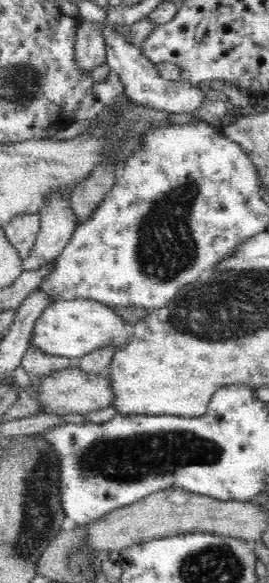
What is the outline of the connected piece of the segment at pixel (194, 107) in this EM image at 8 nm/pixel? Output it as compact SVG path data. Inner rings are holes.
M103 23L106 44L106 61L110 70L114 70L120 78L120 82L125 84L125 98L133 105L145 105L161 111L164 114L193 114L201 108L205 100L204 92L200 87L193 86L183 79L176 81L165 81L161 78L157 67L151 62L137 46L133 46L123 35L116 32L114 27Z

